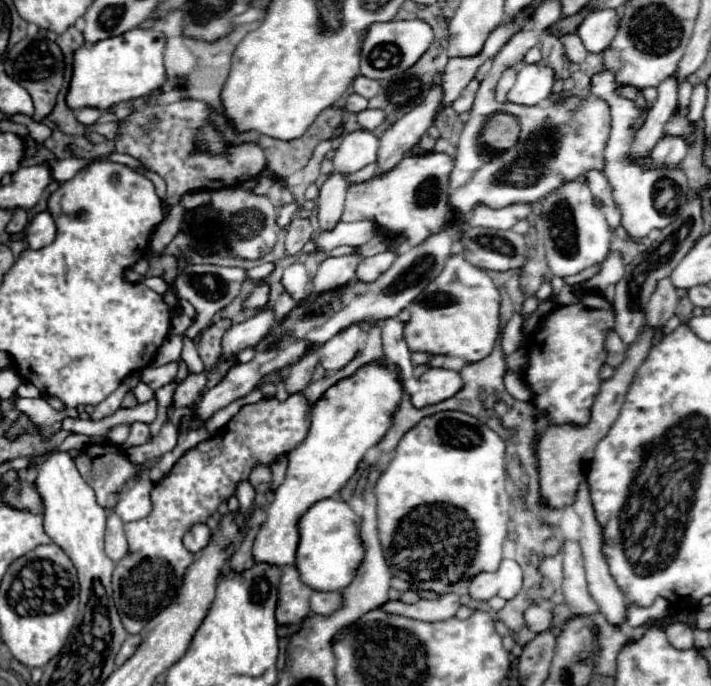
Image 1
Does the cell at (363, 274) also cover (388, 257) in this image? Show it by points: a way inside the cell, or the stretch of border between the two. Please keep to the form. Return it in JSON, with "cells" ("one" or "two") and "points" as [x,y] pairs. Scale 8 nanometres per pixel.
{"cells":"one","points":[[375,263]]}

